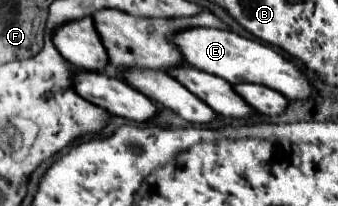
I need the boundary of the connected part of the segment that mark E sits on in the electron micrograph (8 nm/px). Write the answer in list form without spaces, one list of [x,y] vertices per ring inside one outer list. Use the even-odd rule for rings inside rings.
[[[191,27],[177,31],[169,37],[173,47],[181,53],[183,61],[191,67],[197,67],[199,71],[217,75],[225,79],[231,85],[239,83],[259,83],[269,89],[275,89],[283,93],[287,99],[307,99],[313,95],[313,89],[307,81],[307,77],[285,57],[281,57],[277,51],[273,51],[269,45],[263,45],[253,39],[239,37],[231,31],[223,29],[211,29],[211,27]]]

